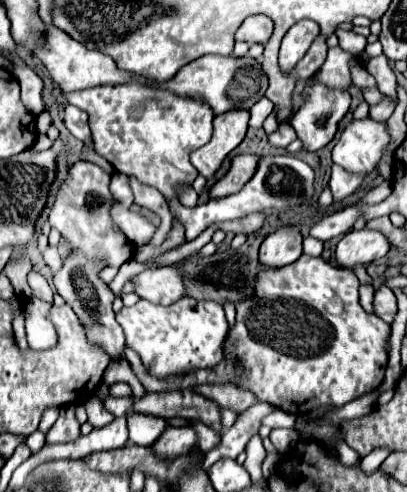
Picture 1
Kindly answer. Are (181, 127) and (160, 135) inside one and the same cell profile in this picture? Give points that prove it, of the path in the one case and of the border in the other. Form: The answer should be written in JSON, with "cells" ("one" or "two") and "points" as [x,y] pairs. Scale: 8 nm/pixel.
{"cells":"one","points":[[163,129]]}

